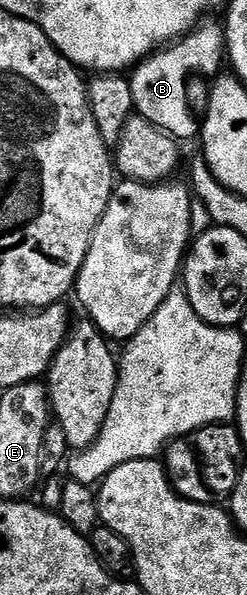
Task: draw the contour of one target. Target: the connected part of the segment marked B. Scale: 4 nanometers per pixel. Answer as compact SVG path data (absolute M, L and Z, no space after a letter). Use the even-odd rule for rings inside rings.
M203 22L187 35L155 51L128 75L135 112L179 141L197 140L200 135L200 119L194 116L194 111L190 108L190 78L193 75L217 76L223 70L227 58L223 24L210 22Z

